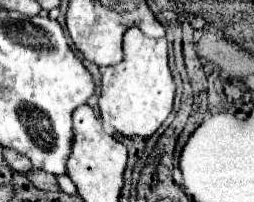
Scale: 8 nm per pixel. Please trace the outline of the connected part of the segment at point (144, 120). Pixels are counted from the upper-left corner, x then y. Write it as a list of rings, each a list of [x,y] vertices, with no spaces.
[[[138,27],[124,33],[124,59],[116,65],[102,67],[102,83],[98,95],[100,117],[124,137],[150,137],[164,123],[174,103],[174,79],[168,69],[166,39],[150,39]]]

